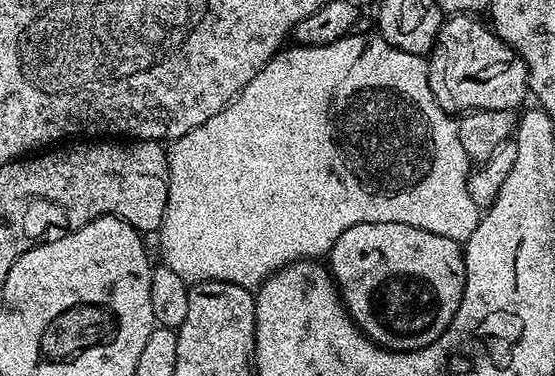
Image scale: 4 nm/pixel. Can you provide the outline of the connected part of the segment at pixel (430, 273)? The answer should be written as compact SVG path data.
M381 222L378 224L354 224L354 228L346 228L346 232L342 232L342 236L338 236L338 240L326 255L326 262L332 271L332 279L336 282L336 289L340 292L344 307L347 308L349 316L356 321L356 327L371 342L377 342L384 350L424 350L430 344L434 344L434 340L438 340L438 336L442 336L444 329L454 322L454 312L458 312L458 304L464 295L466 268L464 267L463 245L450 240L450 236L438 236L438 232L426 232L422 228L414 228L410 224L382 224Z

